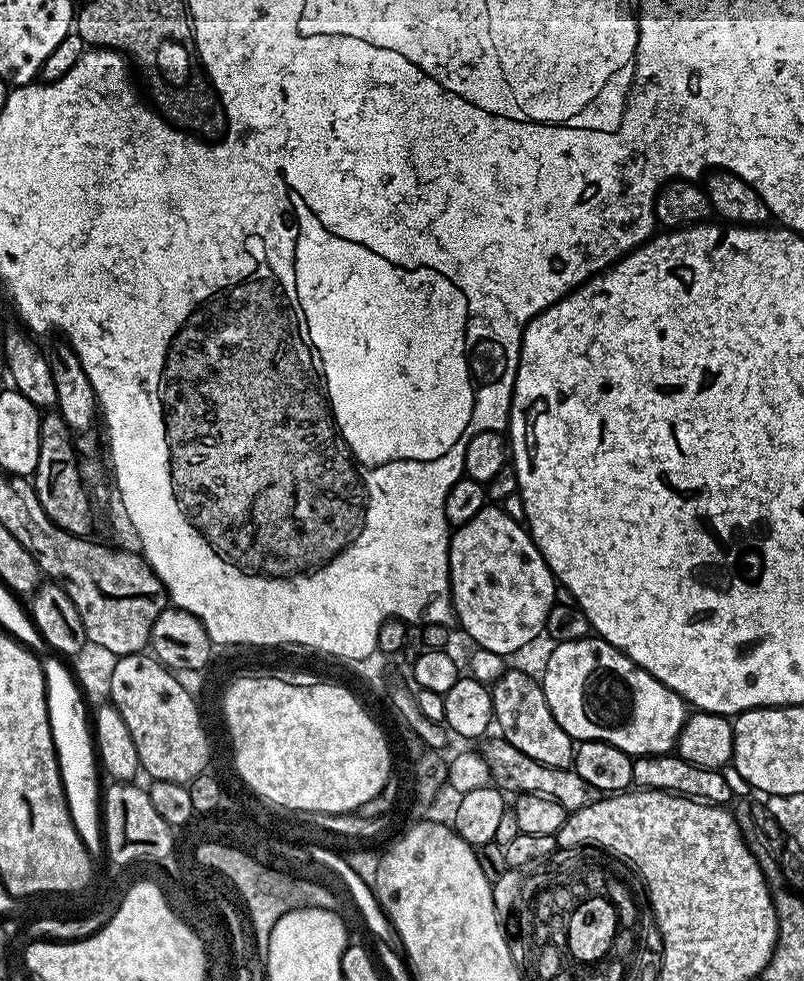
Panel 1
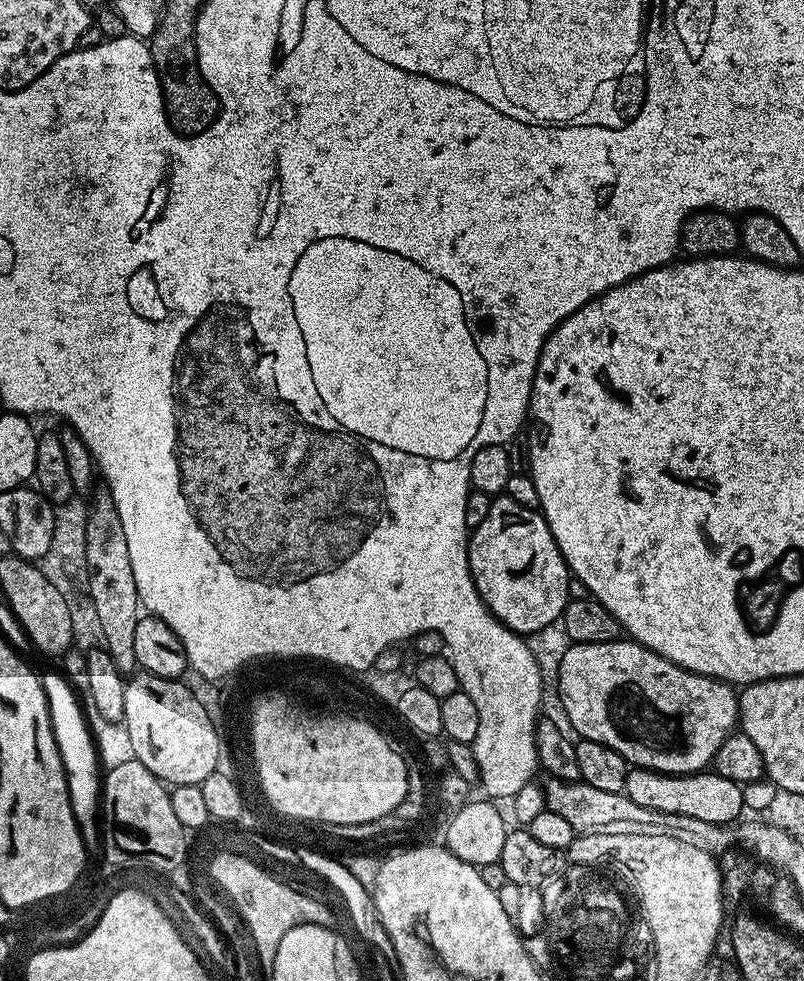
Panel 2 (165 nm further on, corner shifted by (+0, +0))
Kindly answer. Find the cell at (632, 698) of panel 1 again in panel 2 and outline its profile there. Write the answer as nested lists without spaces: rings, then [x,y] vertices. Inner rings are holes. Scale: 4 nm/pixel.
[[[631,638],[572,644],[562,658],[558,691],[580,737],[618,750],[629,765],[652,768],[656,772],[673,772],[679,776],[705,771],[715,761],[716,751],[724,739],[732,735],[740,715],[738,692],[733,685],[694,674]]]

